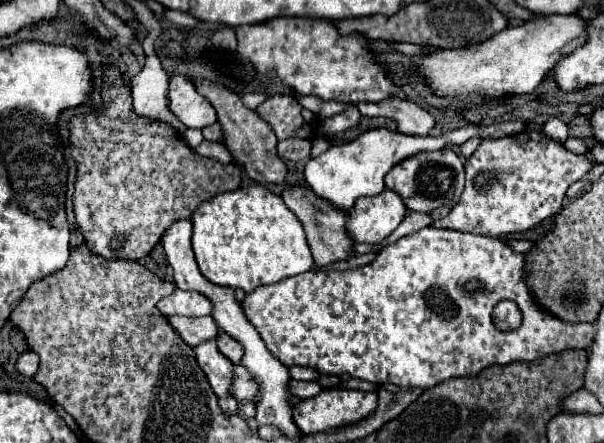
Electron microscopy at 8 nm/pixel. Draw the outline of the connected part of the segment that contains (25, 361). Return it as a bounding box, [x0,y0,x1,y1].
[16,351,38,375]

